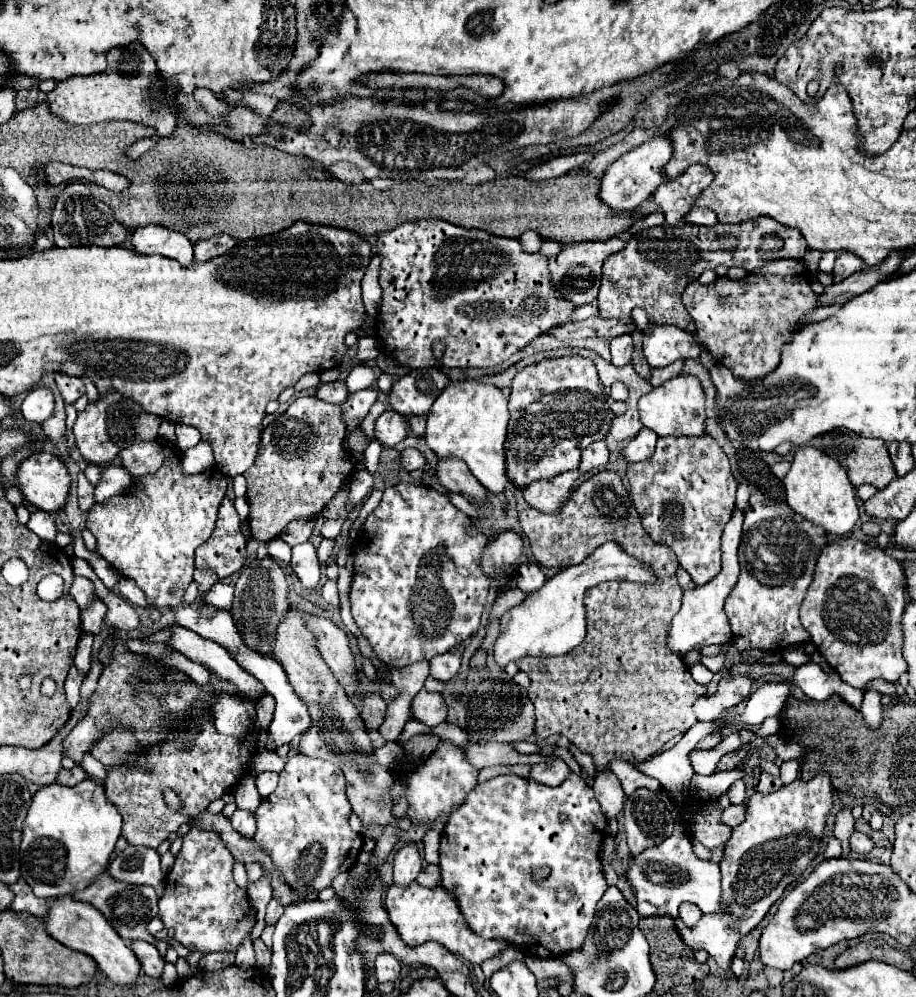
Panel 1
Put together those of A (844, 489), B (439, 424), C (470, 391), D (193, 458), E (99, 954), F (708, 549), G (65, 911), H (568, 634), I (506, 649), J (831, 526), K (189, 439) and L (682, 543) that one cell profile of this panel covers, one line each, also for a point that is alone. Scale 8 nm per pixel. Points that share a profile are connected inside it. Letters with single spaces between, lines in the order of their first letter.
A J
B C
D
E G
F L
H I
K

